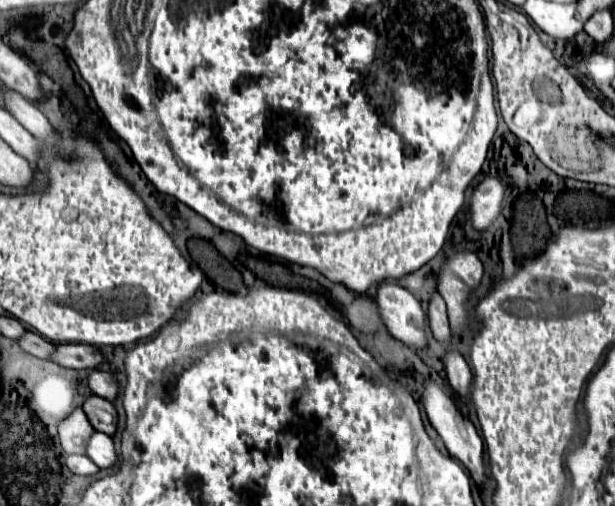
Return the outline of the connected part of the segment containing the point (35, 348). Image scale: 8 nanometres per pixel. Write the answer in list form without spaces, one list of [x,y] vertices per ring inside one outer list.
[[[27,330],[27,332],[17,340],[17,344],[19,344],[25,352],[29,352],[31,356],[37,356],[37,358],[49,358],[49,354],[51,354],[53,348],[55,348],[55,344],[51,344],[49,340],[45,340],[43,336],[39,336],[39,334],[31,332],[31,330]]]

